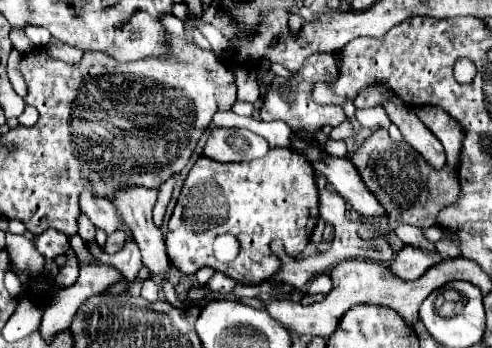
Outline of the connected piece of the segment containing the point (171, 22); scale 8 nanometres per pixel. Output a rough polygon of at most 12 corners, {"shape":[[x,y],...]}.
{"shape":[[162,16],[162,26],[182,36],[182,20],[176,16]]}

